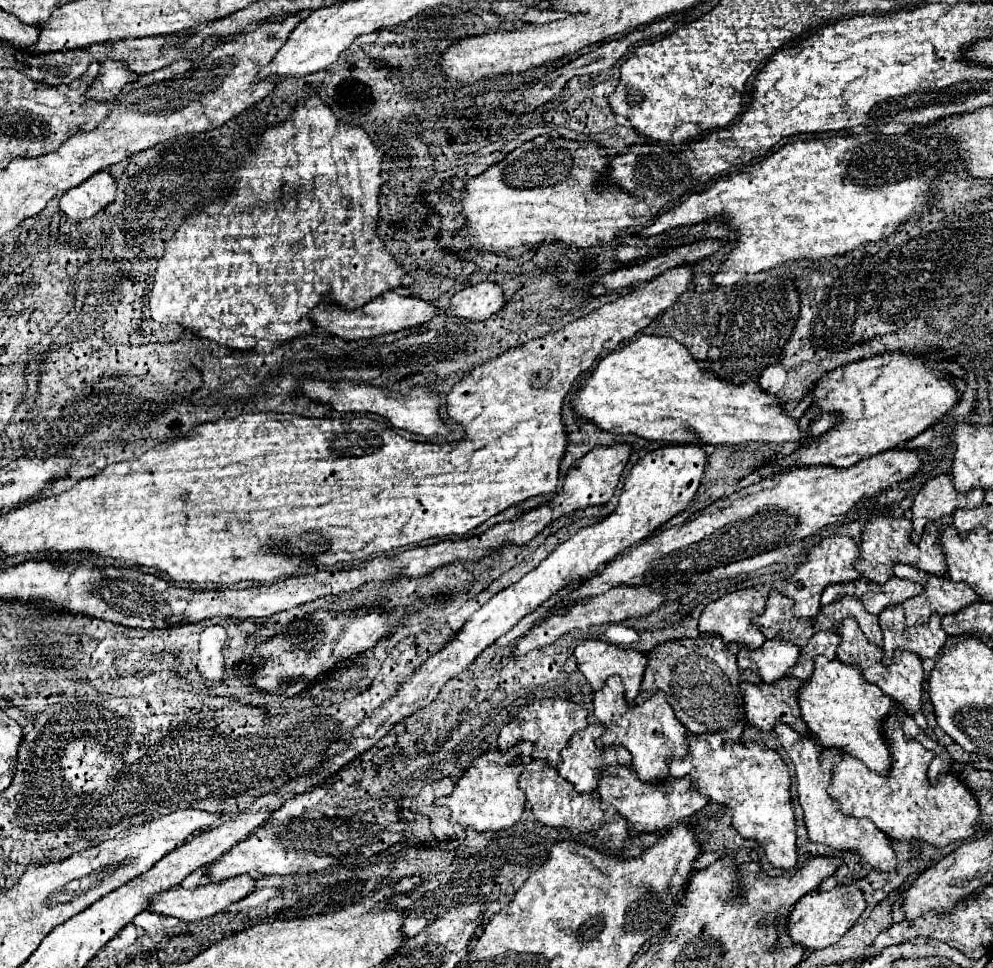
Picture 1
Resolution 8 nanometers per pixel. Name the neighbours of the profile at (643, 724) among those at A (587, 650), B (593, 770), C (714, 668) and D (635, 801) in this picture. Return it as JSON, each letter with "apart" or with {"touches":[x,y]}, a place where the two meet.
{"A":{"touches":[622,684]},"B":{"touches":[611,745]},"C":{"touches":[668,704]},"D":{"touches":[647,781]}}

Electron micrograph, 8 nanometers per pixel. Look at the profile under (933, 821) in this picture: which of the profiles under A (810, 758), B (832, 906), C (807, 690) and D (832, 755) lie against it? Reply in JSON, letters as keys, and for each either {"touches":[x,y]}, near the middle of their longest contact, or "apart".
{"A":{"touches":[849,814]},"B":"apart","C":{"touches":[886,746]},"D":{"touches":[838,762]}}

